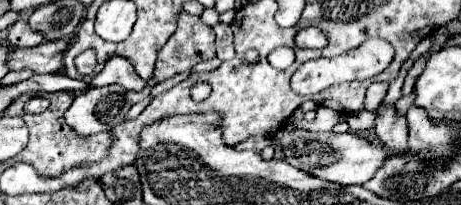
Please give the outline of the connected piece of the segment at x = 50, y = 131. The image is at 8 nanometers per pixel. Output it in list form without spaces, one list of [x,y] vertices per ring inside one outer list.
[[[57,91],[57,93],[51,93],[51,105],[47,111],[38,115],[25,114],[23,116],[29,130],[29,139],[26,147],[17,156],[18,161],[33,165],[45,178],[60,177],[66,169],[77,167],[81,163],[85,165],[101,163],[103,159],[107,159],[109,147],[113,143],[111,131],[101,131],[101,133],[95,133],[93,137],[75,135],[75,131],[65,123],[65,117],[63,117],[63,113],[69,109],[71,103],[73,103],[73,97],[67,91]]]

